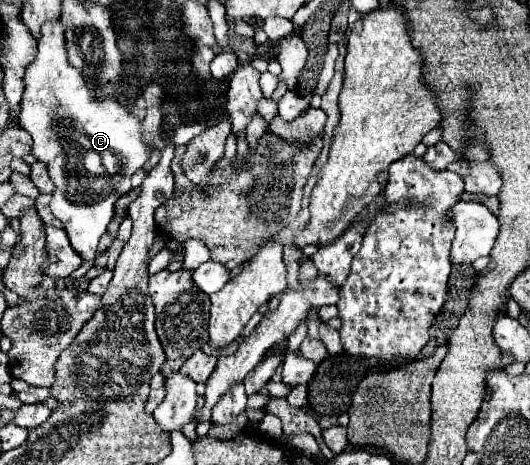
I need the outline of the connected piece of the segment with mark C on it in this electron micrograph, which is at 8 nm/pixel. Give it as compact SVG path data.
M48 21L42 27L42 37L38 41L38 53L36 59L26 69L26 91L20 105L18 121L22 129L26 129L32 139L34 147L32 153L38 161L48 165L50 179L54 181L56 189L52 193L50 209L56 219L64 223L64 229L70 237L72 249L88 263L96 259L98 243L102 235L106 233L108 223L114 217L114 203L120 195L128 193L132 189L130 177L144 167L144 163L150 159L150 153L154 151L152 145L144 143L142 139L142 119L138 119L130 109L120 105L114 99L92 99L94 85L84 79L80 71L68 65L66 55L66 43L64 43L64 25L60 21Z

